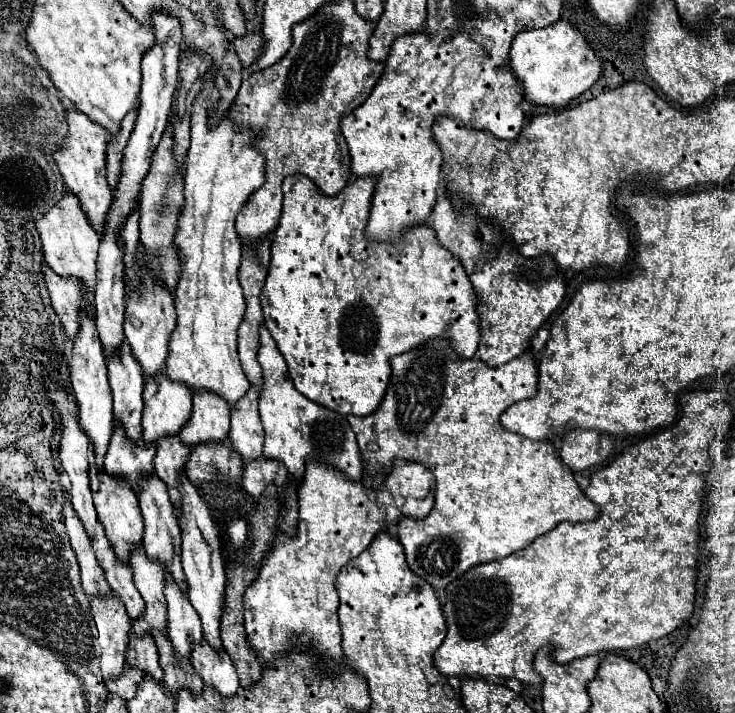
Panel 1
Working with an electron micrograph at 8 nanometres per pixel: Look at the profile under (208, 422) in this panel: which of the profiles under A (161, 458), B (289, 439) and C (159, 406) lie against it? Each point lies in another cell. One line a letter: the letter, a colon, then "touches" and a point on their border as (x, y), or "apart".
A: touches (183, 442)
B: apart
C: touches (190, 414)

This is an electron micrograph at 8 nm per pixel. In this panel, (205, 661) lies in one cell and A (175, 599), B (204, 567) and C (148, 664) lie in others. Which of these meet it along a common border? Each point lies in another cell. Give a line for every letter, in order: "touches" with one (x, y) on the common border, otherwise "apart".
A: touches (192, 647)
B: touches (210, 644)
C: apart

